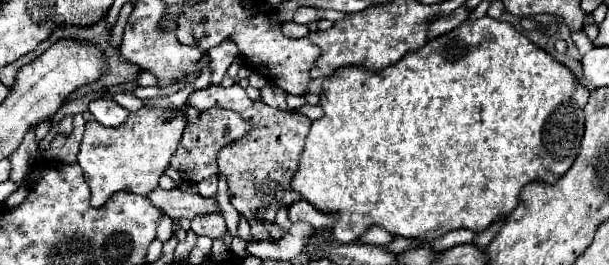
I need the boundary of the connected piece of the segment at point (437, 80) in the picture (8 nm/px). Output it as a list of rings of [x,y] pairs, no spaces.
[[[482,17],[474,23],[462,23],[454,31],[426,43],[422,49],[414,53],[408,53],[404,59],[394,63],[394,67],[390,65],[380,73],[370,73],[360,67],[342,67],[334,75],[324,79],[324,91],[320,97],[322,97],[320,107],[324,109],[324,117],[312,121],[304,153],[300,159],[300,167],[292,181],[292,189],[300,193],[300,197],[306,199],[310,205],[314,205],[318,211],[338,215],[336,225],[332,227],[334,241],[354,243],[372,225],[384,227],[392,235],[402,235],[406,239],[422,239],[422,241],[438,239],[452,229],[470,229],[474,233],[482,233],[500,217],[506,217],[518,205],[518,195],[524,185],[532,181],[554,183],[562,177],[562,173],[566,173],[572,167],[580,151],[580,141],[584,133],[584,105],[588,103],[590,91],[576,81],[576,77],[568,67],[564,67],[546,51],[530,43],[522,33],[514,29],[514,25],[492,17]]]

